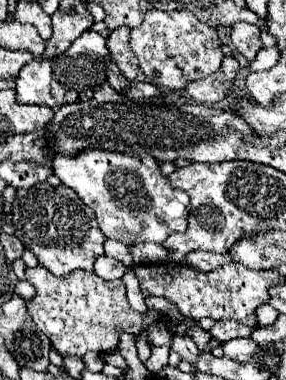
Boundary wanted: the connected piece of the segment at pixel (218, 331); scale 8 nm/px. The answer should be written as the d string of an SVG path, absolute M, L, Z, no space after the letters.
M221 320L221 322L215 322L215 326L209 330L213 338L217 338L219 342L229 342L233 338L249 338L249 334L253 332L255 328L249 328L245 324L239 324L239 322L233 322L233 320Z

